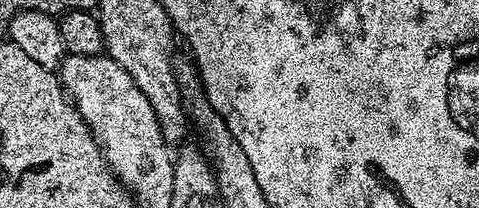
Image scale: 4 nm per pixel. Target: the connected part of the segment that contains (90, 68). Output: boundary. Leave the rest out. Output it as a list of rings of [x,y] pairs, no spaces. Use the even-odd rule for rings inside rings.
[[[71,53],[66,56],[63,65],[59,73],[61,86],[93,132],[94,141],[113,141],[113,137],[117,137],[117,141],[133,141],[133,137],[141,137],[141,141],[145,141],[145,145],[137,145],[137,149],[125,149],[125,153],[121,153],[121,149],[109,149],[109,145],[103,146],[101,155],[109,170],[120,177],[121,165],[125,165],[125,169],[133,165],[133,177],[145,177],[141,169],[153,169],[153,157],[157,157],[157,161],[165,165],[165,177],[161,177],[161,181],[165,181],[165,189],[169,189],[169,168],[173,166],[174,158],[165,161],[171,149],[163,139],[159,119],[155,119],[155,111],[151,111],[151,103],[147,103],[147,95],[113,97],[113,93],[97,93],[97,89],[133,89],[135,79],[131,79],[131,75],[127,75],[127,71],[123,71],[123,67],[119,67],[119,63],[107,55],[87,57]],[[141,117],[145,117],[145,121],[141,121]],[[137,125],[141,125],[141,129],[137,129]]]

